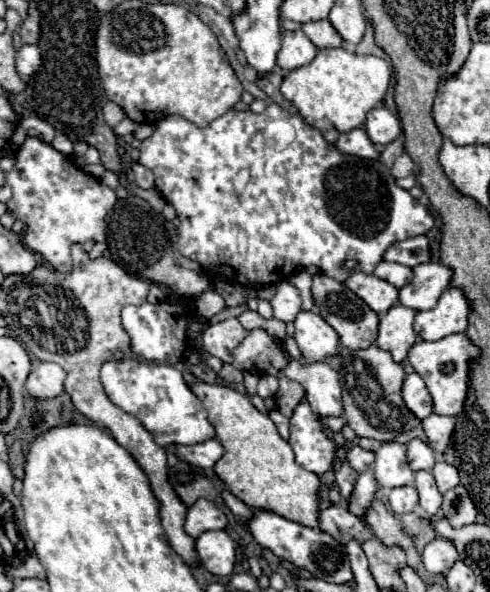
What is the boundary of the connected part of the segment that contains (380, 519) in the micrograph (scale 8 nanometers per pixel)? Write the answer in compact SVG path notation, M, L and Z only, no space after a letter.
M375 499L363 511L363 515L365 515L365 521L371 525L373 533L377 533L377 539L381 539L385 545L399 545L403 549L413 545L413 541L401 529L399 521L393 517L393 513L381 501Z

